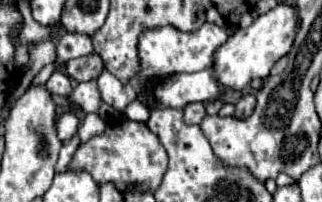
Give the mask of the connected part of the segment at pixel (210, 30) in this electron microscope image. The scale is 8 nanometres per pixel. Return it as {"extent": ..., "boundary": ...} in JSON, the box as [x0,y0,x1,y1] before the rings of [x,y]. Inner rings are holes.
{"extent":[97,22,227,112],"boundary":[[[205,22],[197,32],[181,32],[173,26],[161,26],[161,28],[145,30],[145,32],[141,32],[139,42],[137,42],[139,72],[127,84],[121,84],[119,78],[115,78],[109,70],[103,68],[103,72],[97,76],[99,94],[101,94],[103,102],[107,102],[109,106],[123,112],[127,108],[127,104],[131,104],[149,82],[155,82],[159,78],[165,78],[165,76],[171,76],[177,72],[199,72],[199,70],[213,66],[213,52],[225,40],[227,40],[225,28],[211,24],[211,22]]]}

